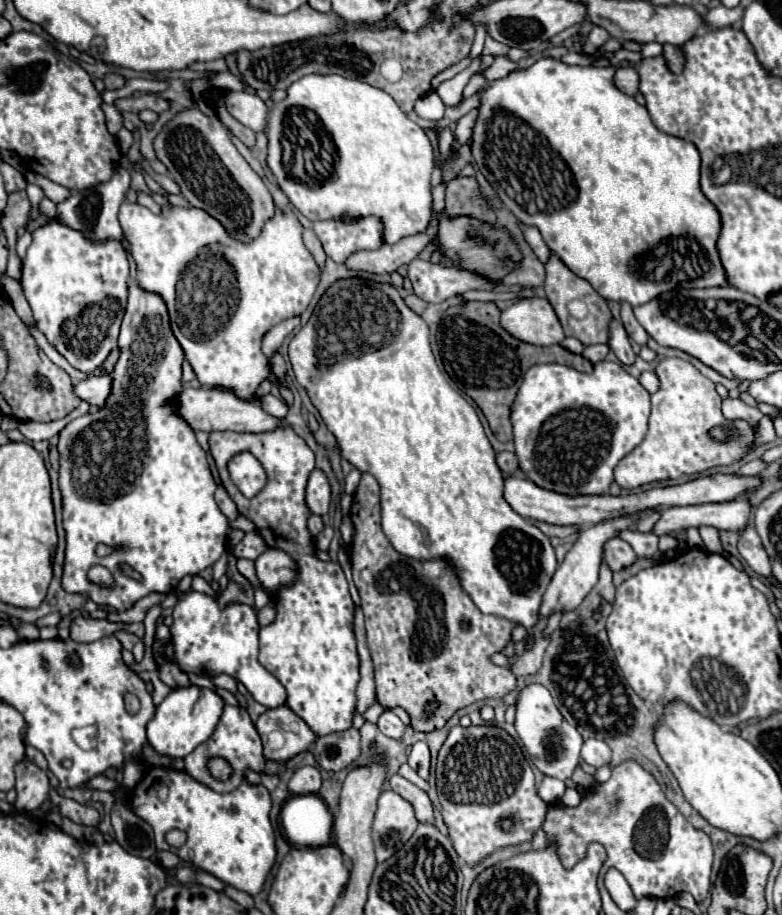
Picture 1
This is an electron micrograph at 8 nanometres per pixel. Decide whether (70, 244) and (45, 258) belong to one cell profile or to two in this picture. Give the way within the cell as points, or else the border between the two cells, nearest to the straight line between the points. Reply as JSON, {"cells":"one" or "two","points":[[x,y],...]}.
{"cells":"one","points":[[41,249]]}

